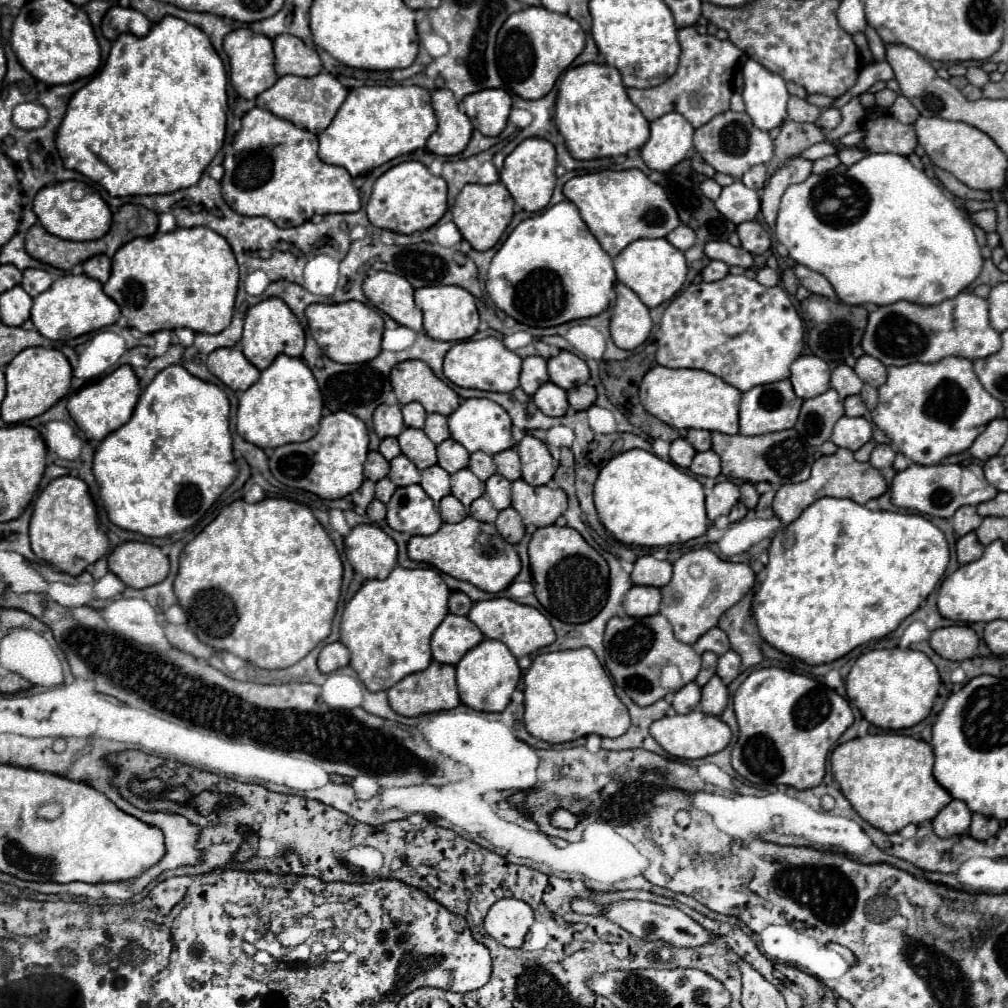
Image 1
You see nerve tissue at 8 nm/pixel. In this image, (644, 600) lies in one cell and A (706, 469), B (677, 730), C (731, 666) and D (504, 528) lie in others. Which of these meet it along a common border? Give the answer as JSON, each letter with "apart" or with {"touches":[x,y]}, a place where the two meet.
{"A":"apart","B":"apart","C":"apart","D":"apart"}

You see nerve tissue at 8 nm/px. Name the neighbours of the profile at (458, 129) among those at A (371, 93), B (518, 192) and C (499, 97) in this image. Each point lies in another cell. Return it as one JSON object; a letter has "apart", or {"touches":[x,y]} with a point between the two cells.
{"A":{"touches":[435,116]},"B":"apart","C":{"touches":[466,115]}}

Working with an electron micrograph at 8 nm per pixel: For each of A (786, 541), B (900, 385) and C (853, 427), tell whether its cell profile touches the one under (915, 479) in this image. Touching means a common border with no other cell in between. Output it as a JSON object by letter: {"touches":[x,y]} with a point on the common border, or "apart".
{"A":{"touches":[917,513]},"B":{"touches":[924,464]},"C":"apart"}

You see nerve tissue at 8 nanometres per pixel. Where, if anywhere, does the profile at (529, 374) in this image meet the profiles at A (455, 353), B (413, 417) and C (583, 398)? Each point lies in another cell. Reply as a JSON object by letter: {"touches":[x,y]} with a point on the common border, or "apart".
{"A":{"touches":[519,373]},"B":"apart","C":"apart"}

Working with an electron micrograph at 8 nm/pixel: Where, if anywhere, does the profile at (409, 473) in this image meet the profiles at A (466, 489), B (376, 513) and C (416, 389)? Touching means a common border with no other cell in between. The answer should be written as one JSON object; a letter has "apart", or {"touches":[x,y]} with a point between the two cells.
{"A":"apart","B":"apart","C":"apart"}

